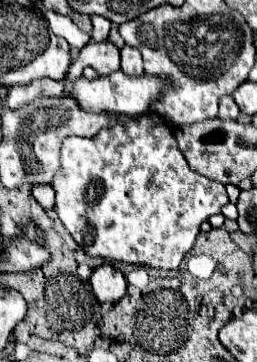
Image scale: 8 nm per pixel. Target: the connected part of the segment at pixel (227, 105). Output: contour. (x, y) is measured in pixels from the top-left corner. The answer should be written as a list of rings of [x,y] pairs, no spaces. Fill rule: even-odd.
[[[230,95],[220,97],[220,103],[218,103],[218,115],[220,115],[220,119],[238,119],[240,109],[236,107],[236,103],[234,103],[234,99],[232,99]]]

